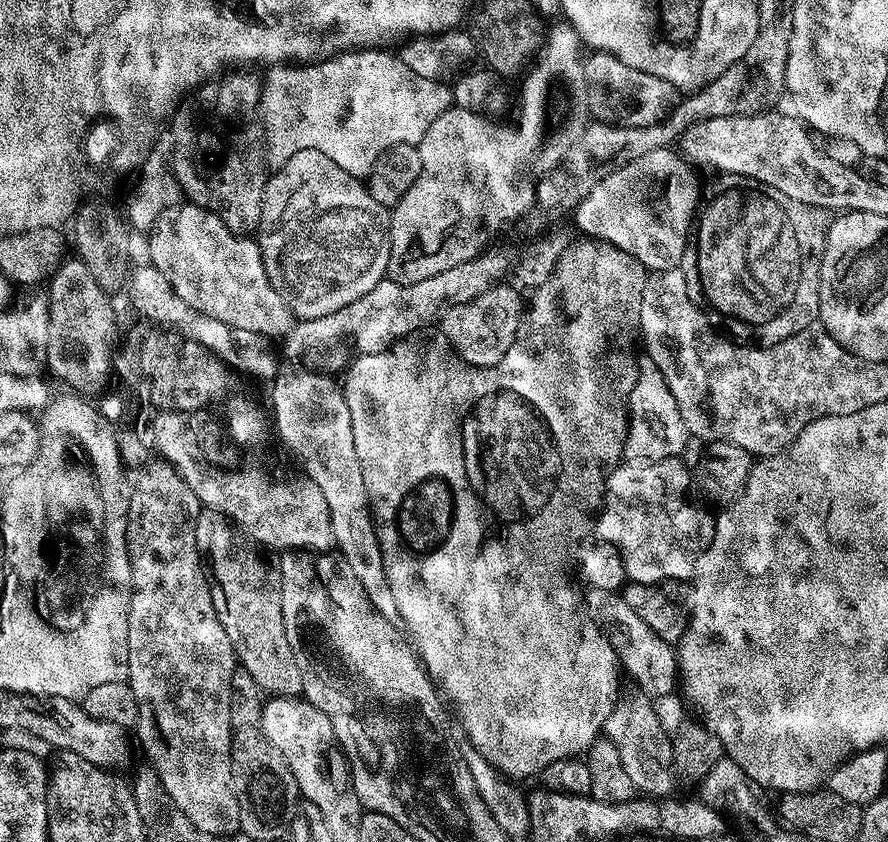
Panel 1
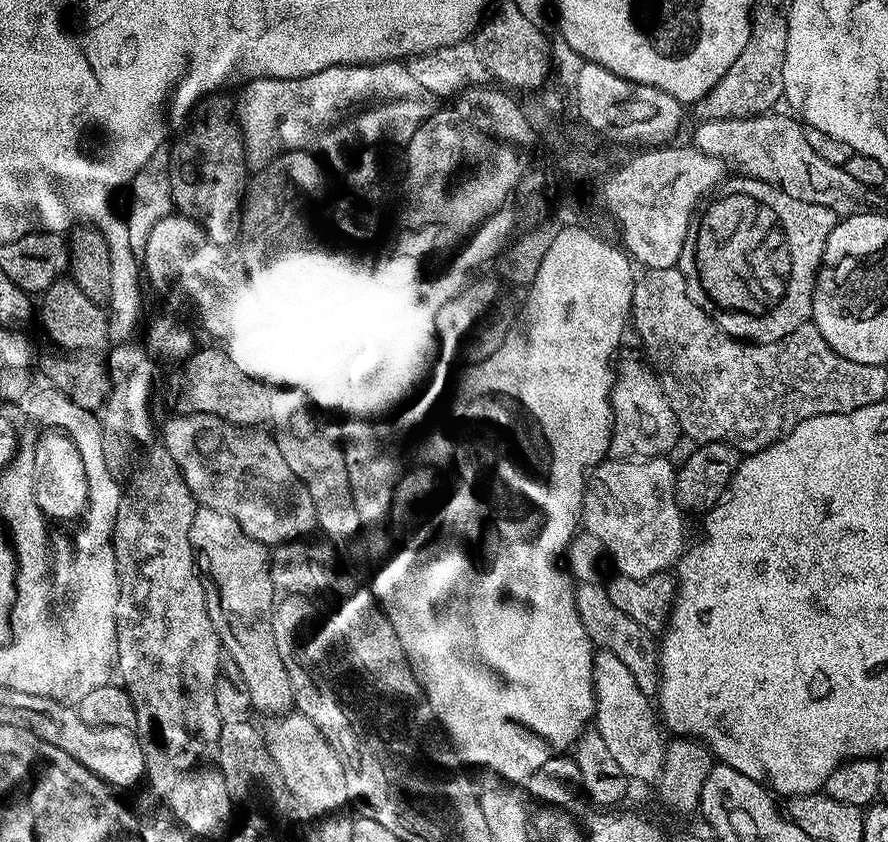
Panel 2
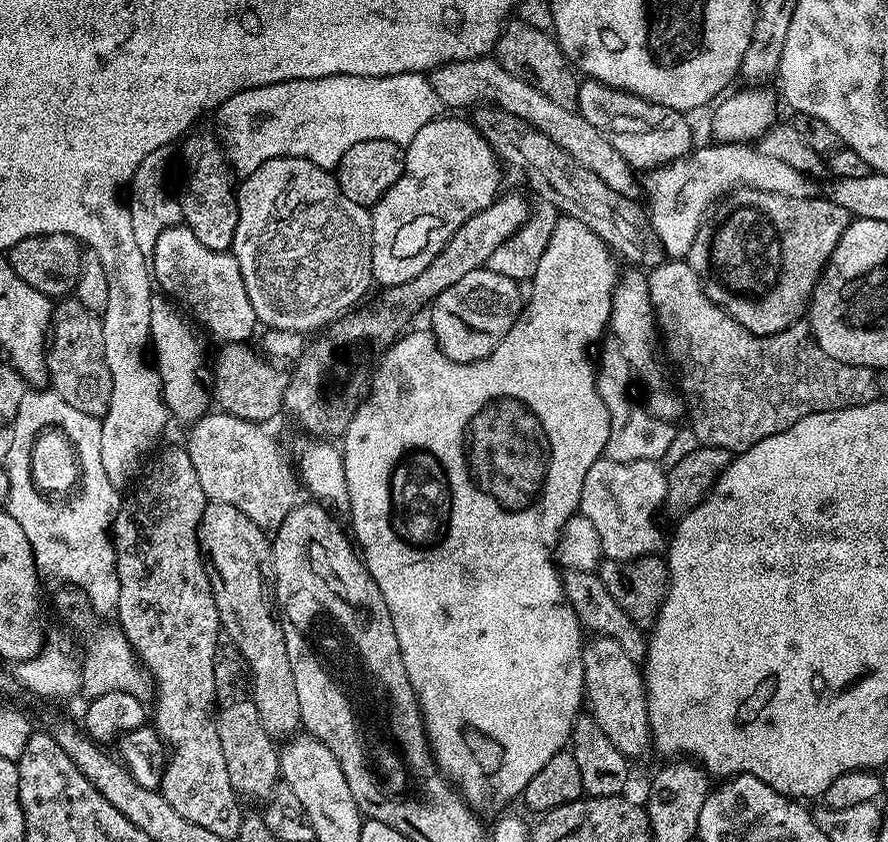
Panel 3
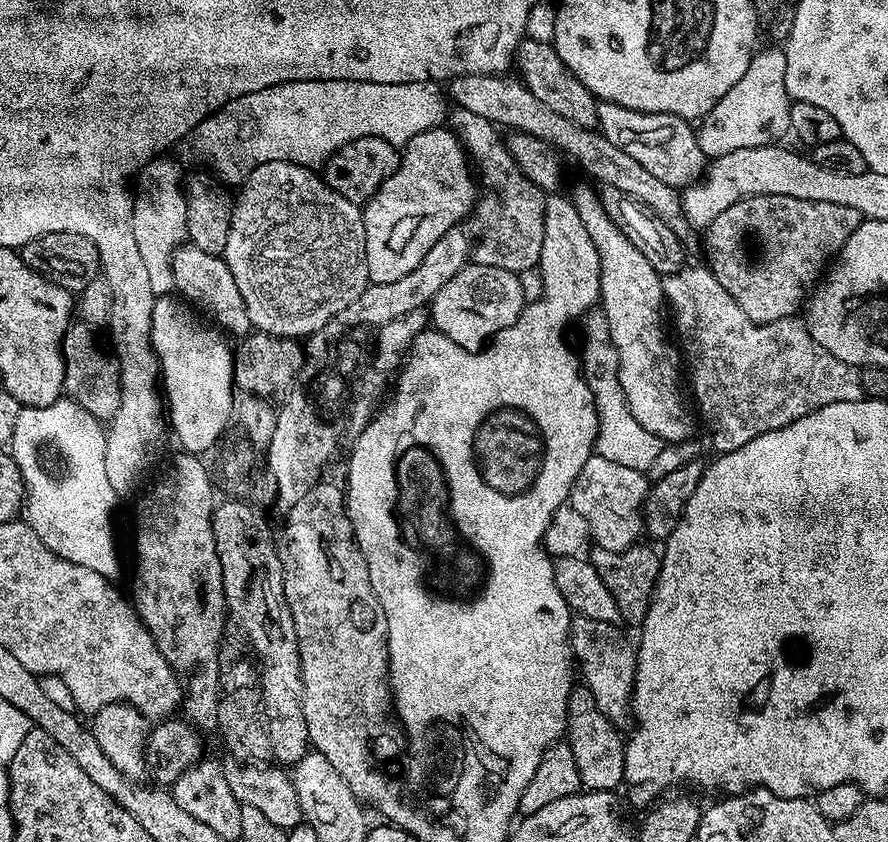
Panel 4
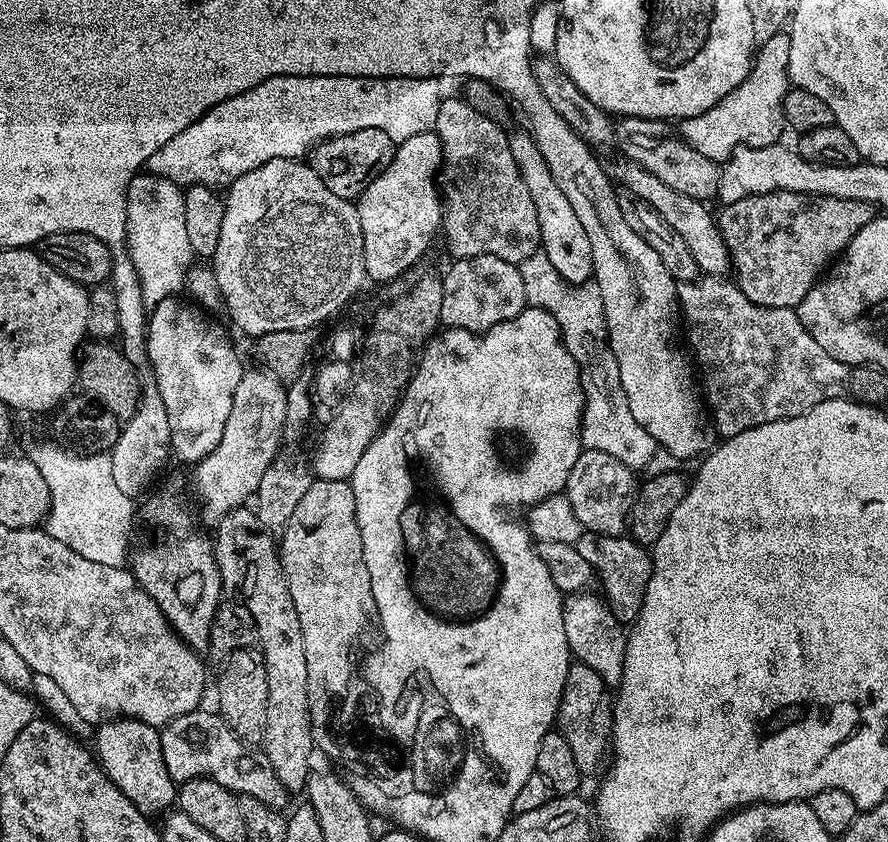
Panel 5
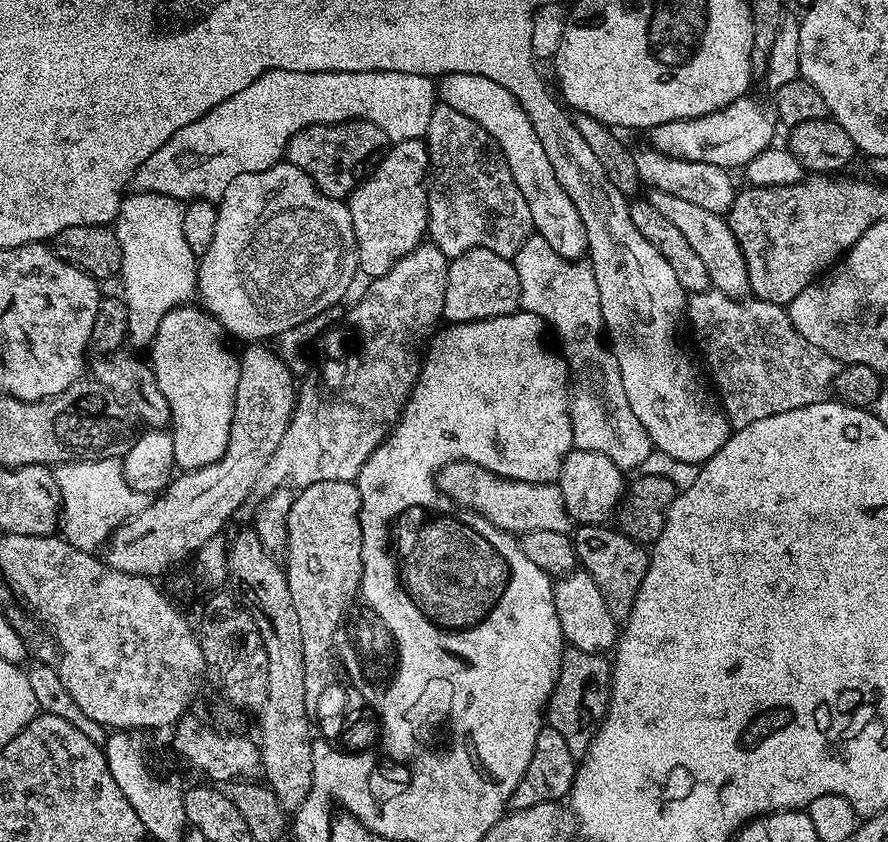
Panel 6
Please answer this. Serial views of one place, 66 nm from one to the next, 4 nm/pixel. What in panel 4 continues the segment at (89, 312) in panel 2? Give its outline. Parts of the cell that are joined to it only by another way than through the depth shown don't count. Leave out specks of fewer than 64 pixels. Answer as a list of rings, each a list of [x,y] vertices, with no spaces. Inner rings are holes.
[[[83,322],[69,325],[61,348],[67,397],[101,422],[110,422],[121,404],[120,367],[115,357],[100,348],[97,333]]]

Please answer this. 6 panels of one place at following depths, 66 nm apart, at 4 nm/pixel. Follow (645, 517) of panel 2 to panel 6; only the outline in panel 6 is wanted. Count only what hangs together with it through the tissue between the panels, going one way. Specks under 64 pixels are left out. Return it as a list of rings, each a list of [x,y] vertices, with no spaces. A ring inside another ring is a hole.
[[[573,448],[564,456],[558,483],[562,490],[562,502],[566,502],[569,517],[577,525],[607,525],[613,519],[618,505],[626,496],[625,473],[606,454],[594,454],[594,450]]]

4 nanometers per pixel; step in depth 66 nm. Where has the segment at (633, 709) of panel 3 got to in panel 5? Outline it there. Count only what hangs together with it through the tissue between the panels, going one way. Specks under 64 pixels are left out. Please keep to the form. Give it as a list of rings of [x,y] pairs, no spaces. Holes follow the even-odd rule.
[[[568,594],[563,597],[568,651],[579,663],[590,666],[590,670],[599,674],[605,684],[616,686],[620,683],[624,669],[628,632],[625,625],[614,618],[607,603],[599,595],[588,595],[592,594]]]

